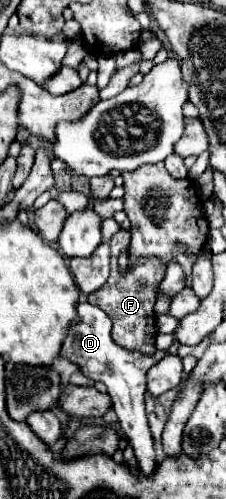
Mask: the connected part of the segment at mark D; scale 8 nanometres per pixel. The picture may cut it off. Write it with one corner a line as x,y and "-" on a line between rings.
79,302
77,314
79,314
81,322
71,326
71,332
67,334
67,338
63,342
61,356
79,364
81,372
85,376
89,376
93,382
101,380
107,386
107,394
113,400
113,410
117,412
121,430
123,430
129,446
135,452
139,470
145,476
151,476
157,468
157,458
155,458
155,450
153,450
153,436
151,436
151,430
149,430
147,416
145,416
143,396
145,396
145,390
147,390
145,388
147,386
147,370
153,364
157,364
163,356
166,356
167,351
157,350
155,354
149,356
149,354
143,354
139,350
131,352
127,348
117,346
111,338
111,318
103,310
99,310
97,306
93,306
89,302

